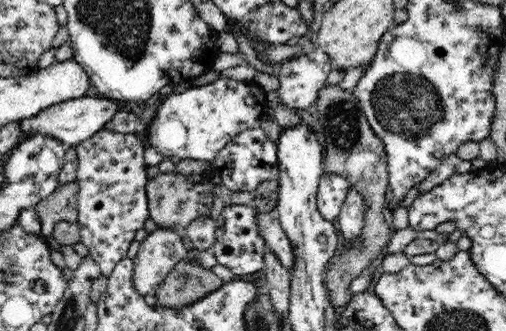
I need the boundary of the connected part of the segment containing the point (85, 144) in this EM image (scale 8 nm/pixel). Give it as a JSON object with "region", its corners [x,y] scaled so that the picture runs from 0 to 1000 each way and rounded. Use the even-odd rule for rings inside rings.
{"region":[[[198,393],[178,417],[150,438],[154,471],[154,508],[150,559],[154,565],[152,598],[152,680],[162,737],[168,737],[182,776],[200,810],[200,834],[213,840],[229,801],[251,776],[251,755],[265,725],[265,707],[273,689],[281,689],[285,668],[294,656],[294,616],[289,592],[289,502],[285,495],[285,453],[289,435],[281,435],[271,405],[237,405],[233,399],[209,399]]]}

